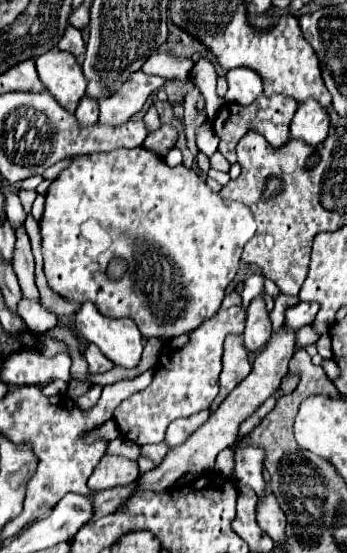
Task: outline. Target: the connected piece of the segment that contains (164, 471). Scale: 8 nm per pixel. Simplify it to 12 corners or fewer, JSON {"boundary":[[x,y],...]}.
{"boundary":[[283,325],[247,379],[189,439],[141,475],[167,491],[185,473],[211,473],[239,425],[271,397],[295,353]]}

